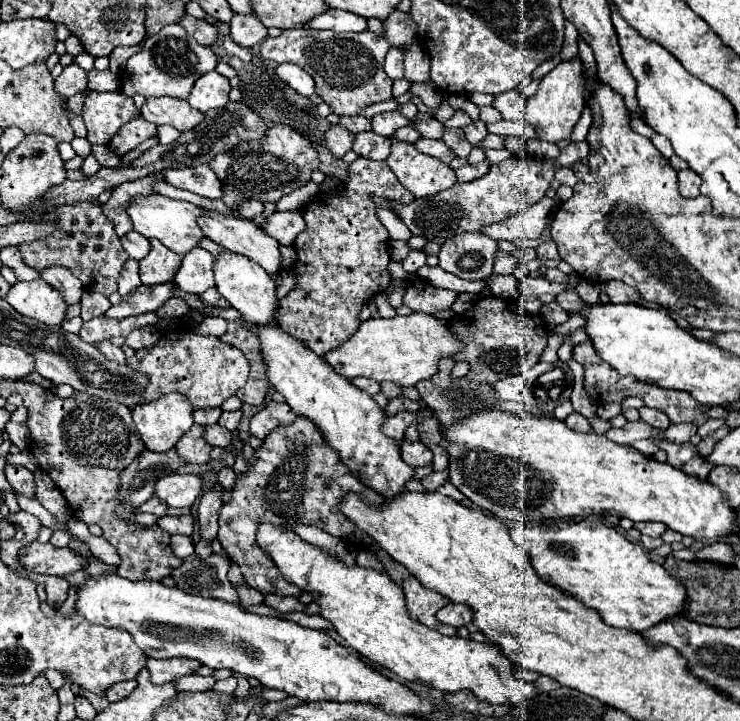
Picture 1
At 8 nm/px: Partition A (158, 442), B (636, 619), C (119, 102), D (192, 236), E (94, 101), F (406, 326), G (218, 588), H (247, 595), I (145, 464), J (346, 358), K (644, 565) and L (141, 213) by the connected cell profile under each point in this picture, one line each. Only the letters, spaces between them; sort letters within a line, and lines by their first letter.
A
B K
C E
D L
F J
G
H
I

